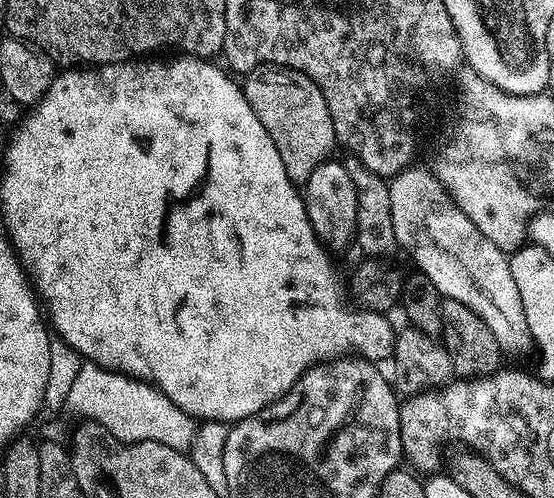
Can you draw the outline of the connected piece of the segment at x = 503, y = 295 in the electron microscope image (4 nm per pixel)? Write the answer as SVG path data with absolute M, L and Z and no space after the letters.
M407 169L389 180L393 232L396 233L399 248L406 250L414 258L414 263L418 266L415 268L424 277L428 277L432 285L436 285L443 297L460 301L460 305L468 305L472 313L480 316L498 338L503 352L531 350L530 329L526 324L520 293L512 281L507 252L496 249L496 245L492 245L492 241L488 241L488 237L484 237L484 233L480 233L480 229L472 225L472 221L468 221L466 214L454 204L454 198L442 188L442 183L434 174L429 170L414 170Z

